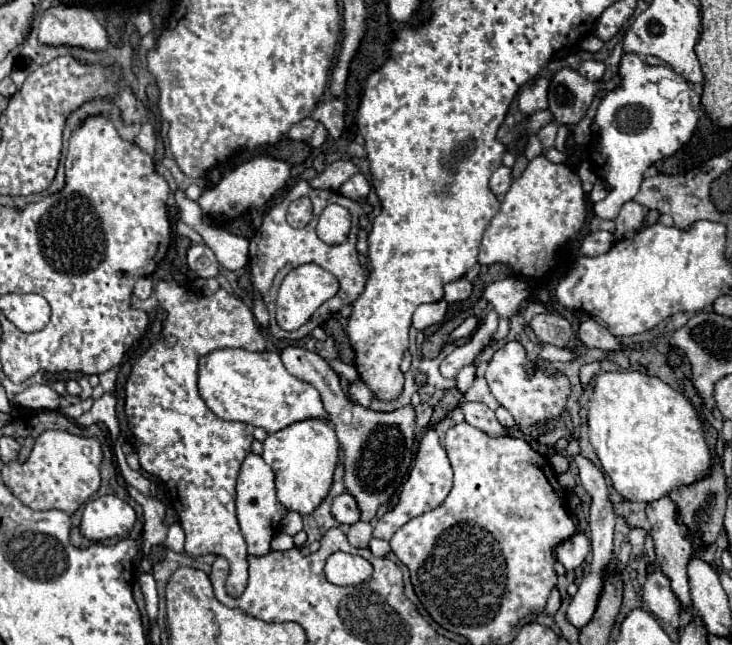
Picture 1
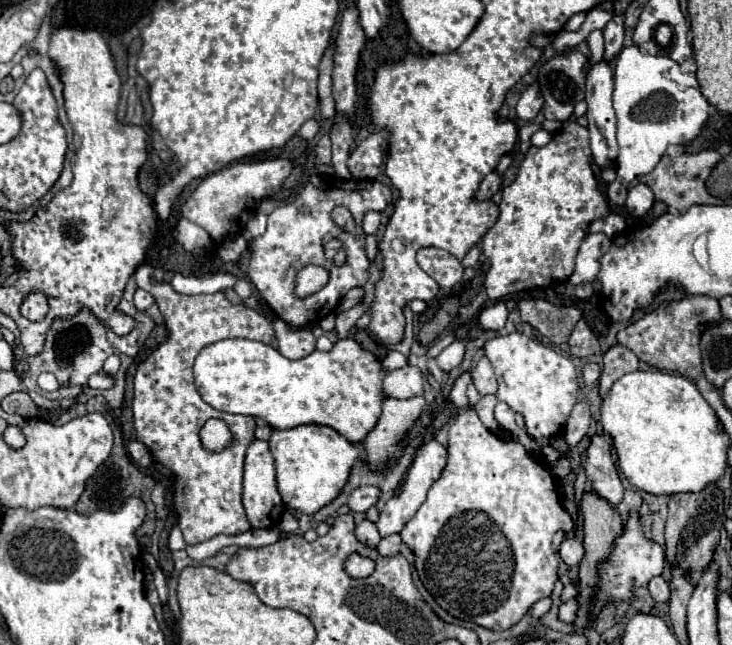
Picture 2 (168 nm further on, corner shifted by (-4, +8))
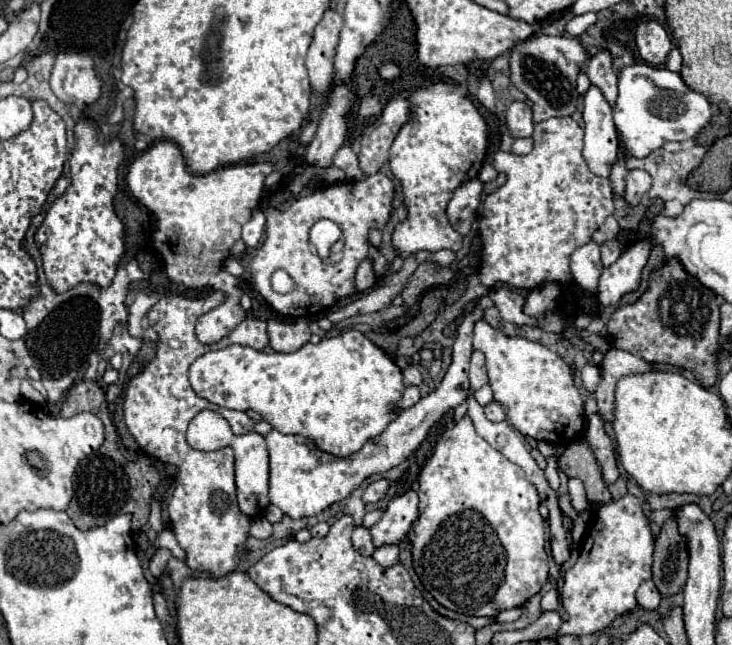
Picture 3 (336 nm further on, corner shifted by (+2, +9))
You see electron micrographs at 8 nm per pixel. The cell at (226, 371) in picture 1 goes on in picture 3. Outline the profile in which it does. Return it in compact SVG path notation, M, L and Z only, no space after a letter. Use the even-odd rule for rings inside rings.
M347 330L339 336L323 338L319 344L307 342L291 354L265 354L239 344L227 346L199 356L189 368L189 380L197 396L231 410L255 410L281 434L303 436L319 450L337 458L351 456L359 452L365 442L375 440L399 416L397 402L405 390L403 374L393 358L359 330Z

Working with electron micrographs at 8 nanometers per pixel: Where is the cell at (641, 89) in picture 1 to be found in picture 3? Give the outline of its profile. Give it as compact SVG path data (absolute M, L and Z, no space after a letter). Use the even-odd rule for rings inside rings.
M633 64L621 70L619 98L613 108L613 120L617 130L623 136L627 154L645 158L669 140L681 142L681 140L697 136L699 130L709 124L711 104L707 102L707 98L693 90L675 92L675 90L665 90L655 86L655 84L667 84L667 82L683 84L681 76L675 72L669 72L667 68L653 68L649 64Z

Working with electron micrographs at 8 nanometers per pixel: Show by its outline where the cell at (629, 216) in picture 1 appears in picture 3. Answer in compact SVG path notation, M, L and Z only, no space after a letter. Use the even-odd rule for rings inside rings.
M629 170L625 180L627 180L627 188L623 198L629 206L637 206L641 196L651 188L651 176L645 170Z

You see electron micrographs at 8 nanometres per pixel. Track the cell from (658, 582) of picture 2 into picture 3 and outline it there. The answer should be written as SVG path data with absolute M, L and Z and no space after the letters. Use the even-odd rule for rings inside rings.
M653 580L643 582L643 584L639 586L639 590L637 590L635 596L637 596L637 606L643 608L643 610L655 610L655 608L659 606L659 602L661 602L661 594L659 594L659 590L655 588Z

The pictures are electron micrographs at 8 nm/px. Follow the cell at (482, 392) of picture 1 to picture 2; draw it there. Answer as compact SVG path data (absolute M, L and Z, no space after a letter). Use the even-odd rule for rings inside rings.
M483 357L473 369L471 369L471 377L473 377L473 383L477 387L477 391L481 395L487 395L487 393L497 393L497 379L495 379L495 373L493 373L493 367L489 363L487 357Z

